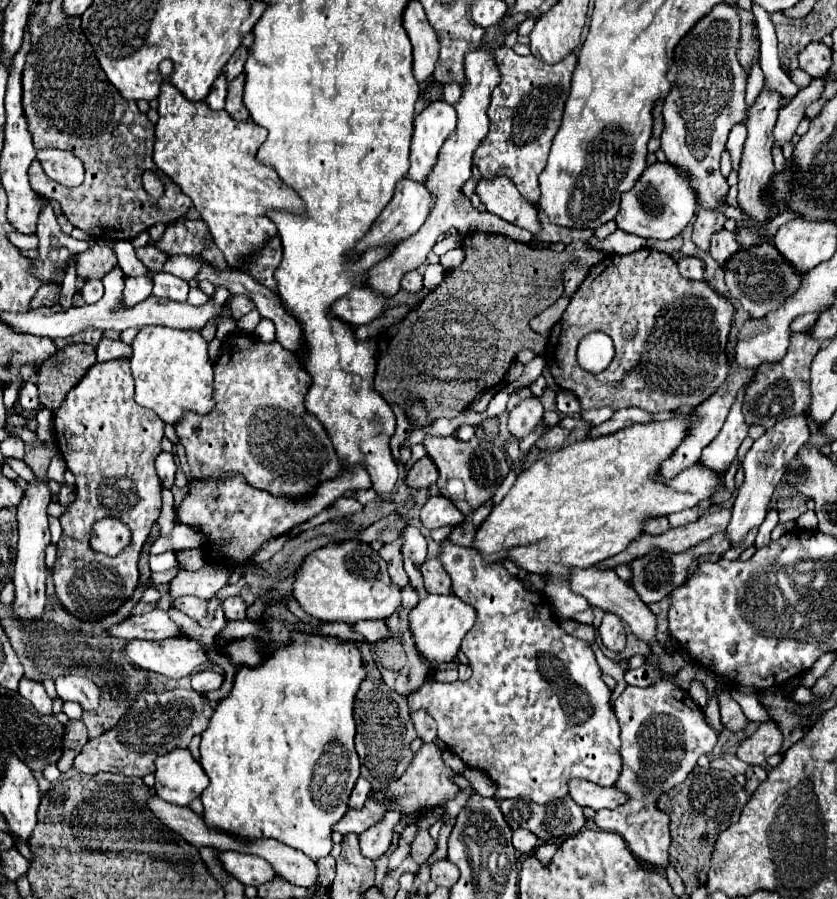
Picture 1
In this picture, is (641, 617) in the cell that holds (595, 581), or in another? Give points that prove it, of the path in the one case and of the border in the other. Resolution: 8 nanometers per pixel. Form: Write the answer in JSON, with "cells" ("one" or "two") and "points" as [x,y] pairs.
{"cells":"one","points":[[614,584],[631,608]]}

